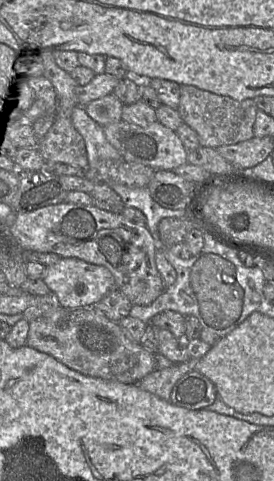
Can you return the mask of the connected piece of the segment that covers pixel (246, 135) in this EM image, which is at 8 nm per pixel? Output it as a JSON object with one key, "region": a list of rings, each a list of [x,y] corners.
{"region":[[[181,85],[177,110],[183,121],[198,134],[201,146],[218,148],[254,137],[258,107],[253,99],[237,101],[229,96],[218,95],[196,86]]]}

